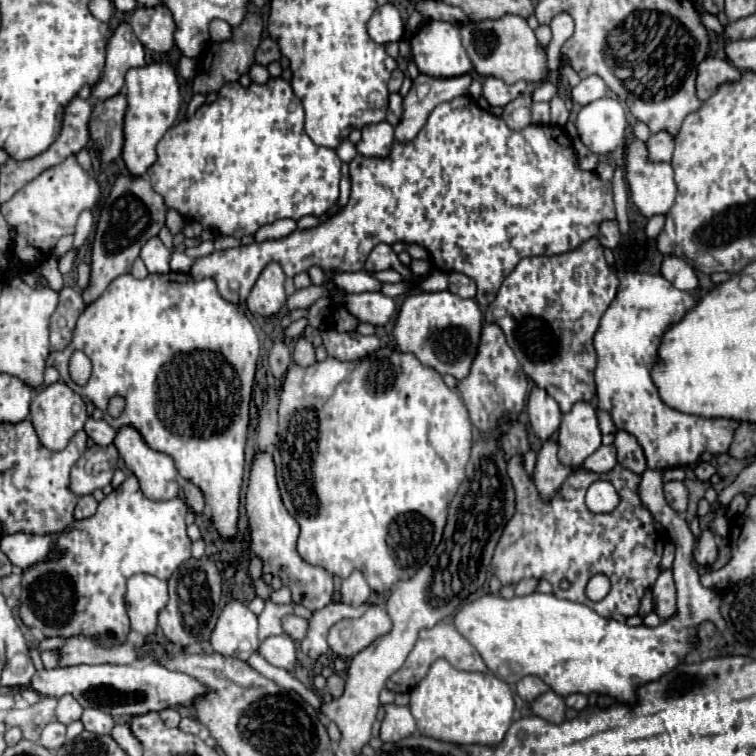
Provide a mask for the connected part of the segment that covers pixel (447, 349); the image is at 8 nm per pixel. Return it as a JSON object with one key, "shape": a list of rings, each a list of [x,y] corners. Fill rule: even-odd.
{"shape":[[[449,290],[413,292],[405,298],[399,310],[393,334],[401,352],[411,352],[425,366],[435,368],[439,374],[451,374],[461,380],[469,374],[469,366],[477,354],[481,336],[481,310],[475,300],[461,298]]]}

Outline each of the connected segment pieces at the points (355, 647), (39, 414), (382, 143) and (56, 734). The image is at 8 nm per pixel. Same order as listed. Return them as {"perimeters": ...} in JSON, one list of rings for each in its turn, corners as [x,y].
{"perimeters":[[[[369,606],[357,620],[341,620],[329,630],[329,648],[341,658],[353,658],[379,636],[391,632],[391,618],[381,606]]],[[[61,380],[51,386],[45,386],[41,392],[37,392],[37,396],[31,402],[31,424],[41,444],[49,450],[63,450],[67,442],[71,440],[71,436],[83,430],[85,422],[87,422],[85,400],[77,392],[73,392],[67,384],[63,384]]],[[[389,122],[367,124],[361,128],[363,138],[357,144],[357,150],[363,156],[387,156],[393,144],[393,126]]],[[[61,722],[47,724],[39,738],[39,744],[49,750],[59,750],[63,746],[63,742],[65,742],[65,724],[61,724]]]]}

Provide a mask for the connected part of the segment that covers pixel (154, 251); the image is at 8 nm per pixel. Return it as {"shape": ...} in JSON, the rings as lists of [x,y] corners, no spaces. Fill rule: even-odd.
{"shape":[[[151,238],[143,248],[141,248],[141,260],[145,262],[147,270],[153,274],[167,274],[169,272],[169,258],[171,252],[163,246],[159,238]]]}

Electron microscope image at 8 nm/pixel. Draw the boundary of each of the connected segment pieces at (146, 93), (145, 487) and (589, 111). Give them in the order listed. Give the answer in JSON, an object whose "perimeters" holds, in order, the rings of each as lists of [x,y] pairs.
{"perimeters":[[[[153,62],[143,68],[131,68],[125,76],[125,88],[127,88],[127,112],[125,112],[125,126],[123,126],[125,144],[121,156],[131,176],[143,176],[157,160],[157,152],[155,152],[157,142],[177,120],[179,106],[181,106],[179,84],[169,64]]],[[[123,426],[123,428],[119,428],[113,444],[115,444],[115,448],[119,450],[119,456],[123,458],[125,466],[137,476],[139,486],[141,486],[143,494],[145,494],[149,500],[169,500],[177,496],[179,484],[177,484],[177,470],[175,470],[173,458],[167,456],[167,454],[163,454],[163,452],[157,452],[157,450],[149,448],[137,428],[133,428],[133,426]]],[[[599,98],[577,114],[577,132],[581,142],[593,154],[609,154],[625,140],[625,110],[617,98]]]]}

